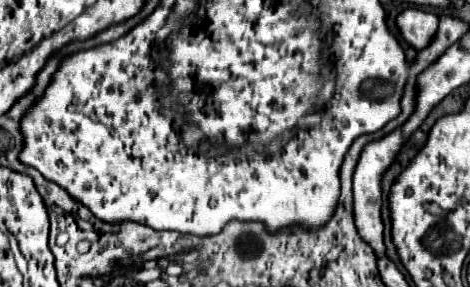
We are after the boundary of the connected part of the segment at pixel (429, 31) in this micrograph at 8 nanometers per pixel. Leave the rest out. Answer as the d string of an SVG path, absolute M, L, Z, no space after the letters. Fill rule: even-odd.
M407 8L397 16L397 26L401 30L401 36L417 50L427 48L431 40L435 38L435 32L439 30L439 18L431 12Z

